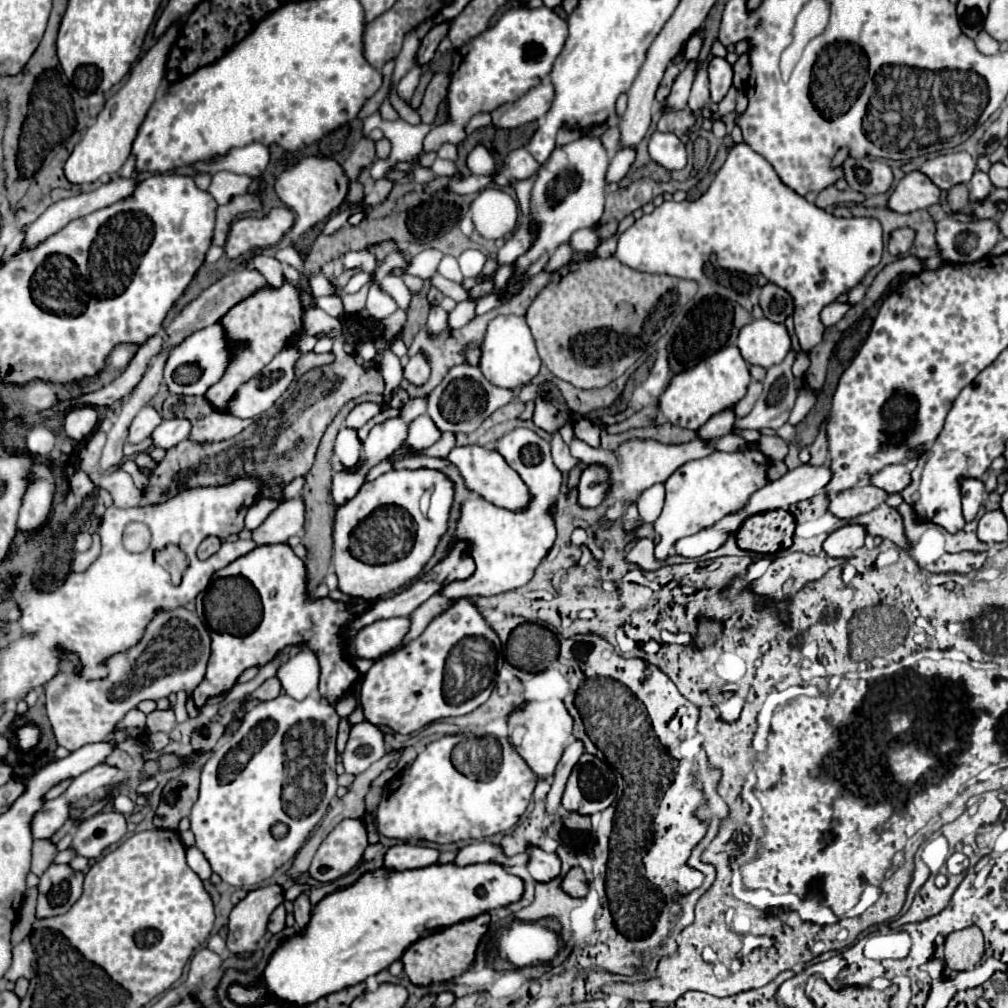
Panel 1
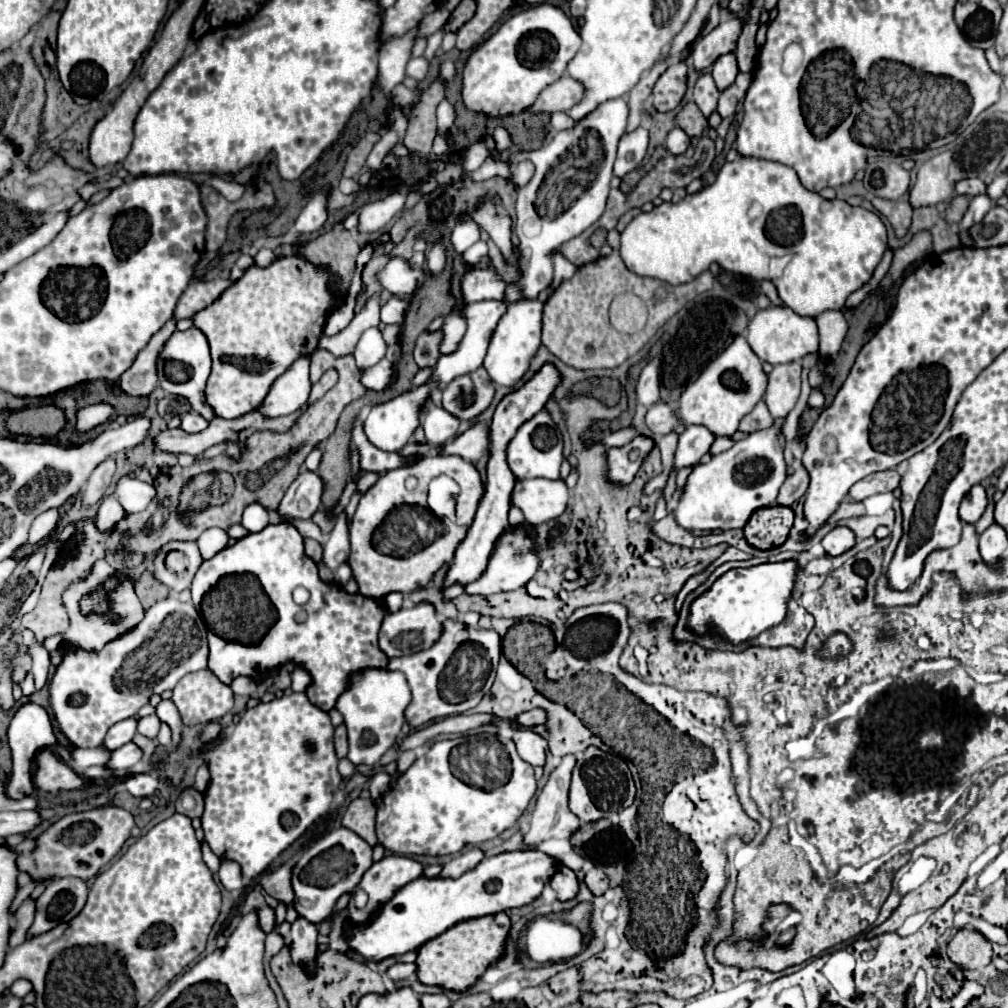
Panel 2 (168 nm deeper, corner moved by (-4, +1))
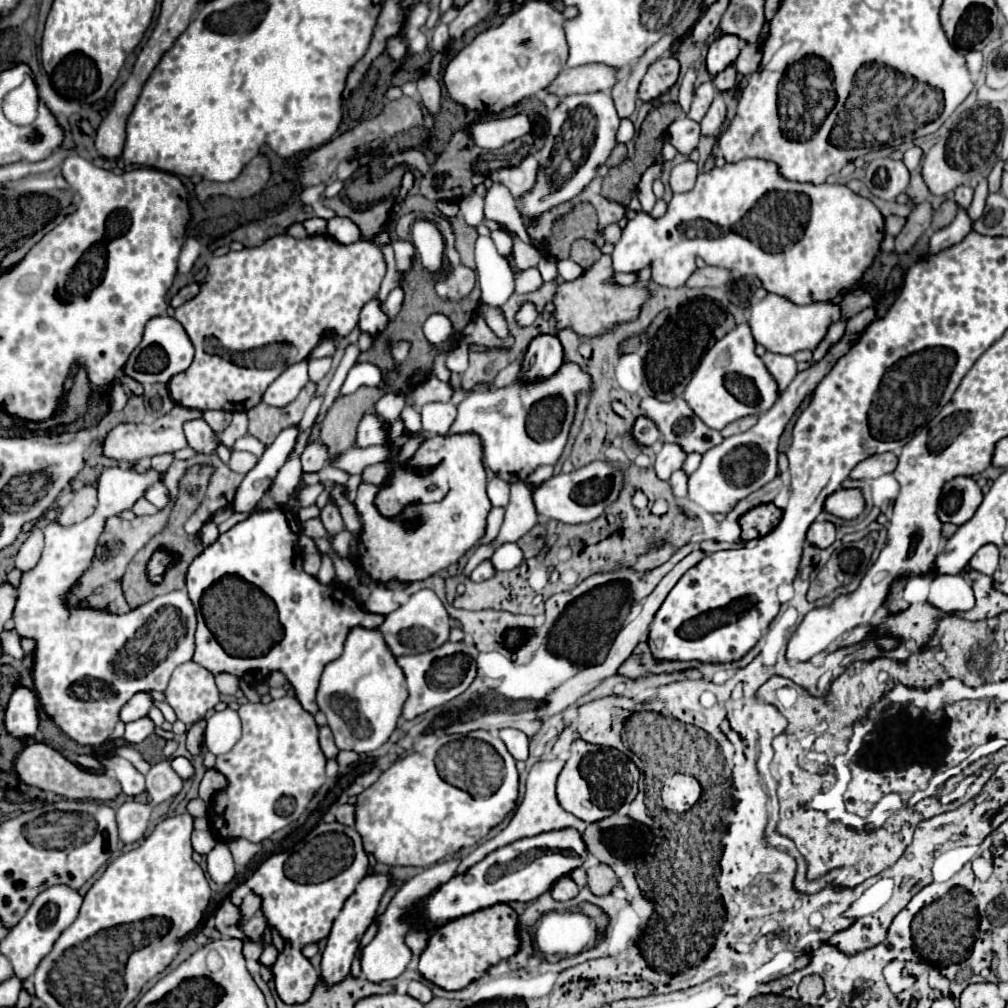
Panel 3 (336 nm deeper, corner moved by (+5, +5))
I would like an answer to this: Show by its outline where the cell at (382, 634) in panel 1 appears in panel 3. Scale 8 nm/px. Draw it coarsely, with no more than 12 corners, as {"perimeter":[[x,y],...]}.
{"perimeter":[[429,588],[387,614],[381,630],[395,656],[449,640],[449,614]]}

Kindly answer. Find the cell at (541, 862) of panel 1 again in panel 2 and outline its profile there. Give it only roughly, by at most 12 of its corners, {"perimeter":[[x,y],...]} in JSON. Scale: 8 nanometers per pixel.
{"perimeter":[[566,866],[548,880],[558,900],[570,900],[578,892],[576,874]]}

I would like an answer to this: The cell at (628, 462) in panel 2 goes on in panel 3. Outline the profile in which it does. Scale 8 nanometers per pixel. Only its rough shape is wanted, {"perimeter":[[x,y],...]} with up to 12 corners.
{"perimeter":[[639,416],[633,426],[637,442],[649,446],[659,440],[651,418]]}

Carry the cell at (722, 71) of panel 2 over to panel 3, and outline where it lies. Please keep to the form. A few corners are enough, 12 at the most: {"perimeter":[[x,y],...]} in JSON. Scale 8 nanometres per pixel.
{"perimeter":[[719,36],[707,52],[711,76],[725,70],[739,56],[739,38]]}

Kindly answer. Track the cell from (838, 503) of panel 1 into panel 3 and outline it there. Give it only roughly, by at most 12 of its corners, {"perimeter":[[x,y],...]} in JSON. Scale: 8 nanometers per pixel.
{"perimeter":[[893,452],[873,454],[851,470],[855,480],[873,480],[893,472]]}

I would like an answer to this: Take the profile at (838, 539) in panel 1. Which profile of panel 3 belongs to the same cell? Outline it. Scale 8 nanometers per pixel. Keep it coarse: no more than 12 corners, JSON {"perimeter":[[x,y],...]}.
{"perimeter":[[813,522],[807,540],[827,548],[835,540],[831,522]]}

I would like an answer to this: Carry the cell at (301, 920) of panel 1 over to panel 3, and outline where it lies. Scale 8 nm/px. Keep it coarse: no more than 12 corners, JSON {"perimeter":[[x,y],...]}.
{"perimeter":[[287,956],[271,968],[285,1004],[311,998],[319,974],[305,956]]}

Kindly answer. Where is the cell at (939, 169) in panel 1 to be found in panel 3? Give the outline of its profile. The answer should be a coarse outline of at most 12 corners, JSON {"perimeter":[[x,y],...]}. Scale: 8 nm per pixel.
{"perimeter":[[959,186],[953,200],[967,210],[973,200],[971,186]]}

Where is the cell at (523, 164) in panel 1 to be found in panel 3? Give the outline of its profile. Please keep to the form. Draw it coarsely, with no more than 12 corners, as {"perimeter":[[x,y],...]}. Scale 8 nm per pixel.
{"perimeter":[[527,156],[517,166],[497,170],[495,180],[519,200],[531,192],[537,158]]}

